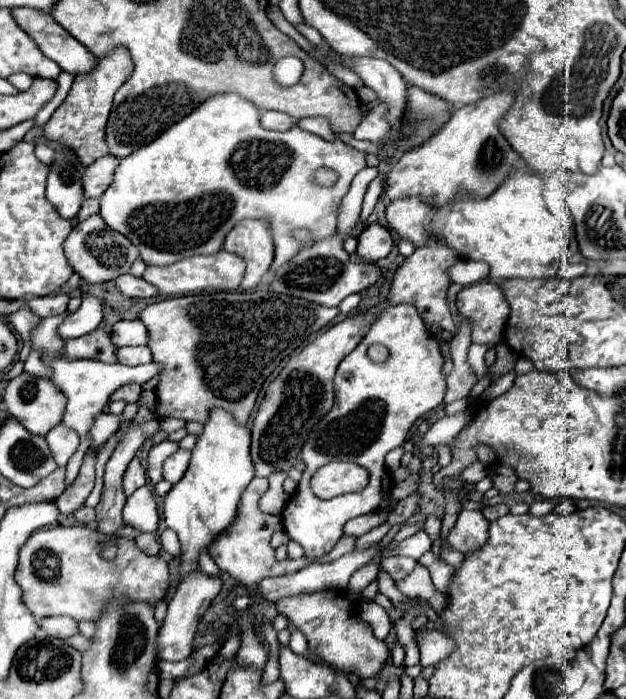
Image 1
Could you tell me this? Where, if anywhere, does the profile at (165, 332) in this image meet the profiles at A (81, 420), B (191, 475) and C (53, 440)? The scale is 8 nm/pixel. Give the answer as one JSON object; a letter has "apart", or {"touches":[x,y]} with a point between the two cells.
{"A":{"touches":[154,375]},"B":{"touches":[229,413]},"C":"apart"}

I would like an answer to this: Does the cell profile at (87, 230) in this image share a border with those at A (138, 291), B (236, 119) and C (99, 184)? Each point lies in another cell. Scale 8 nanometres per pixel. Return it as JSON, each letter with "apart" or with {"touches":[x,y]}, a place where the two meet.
{"A":{"touches":[120,276]},"B":{"touches":[120,233]},"C":"apart"}

